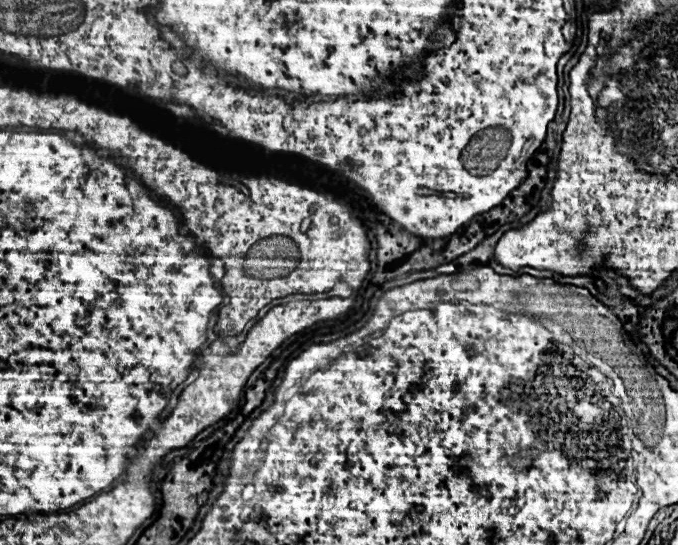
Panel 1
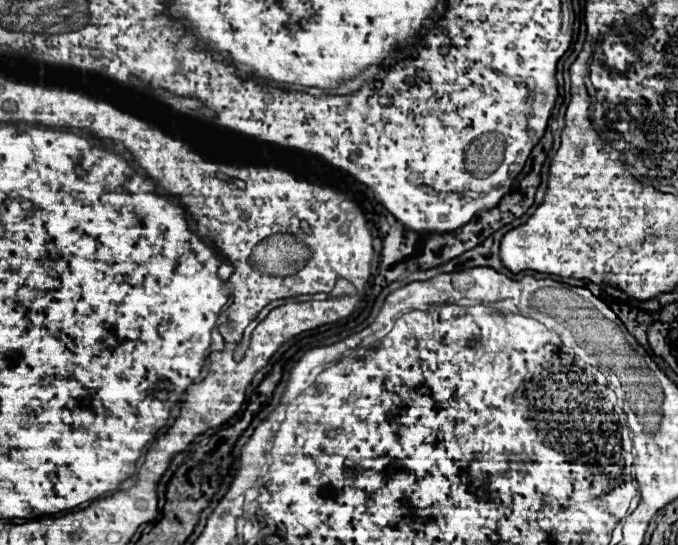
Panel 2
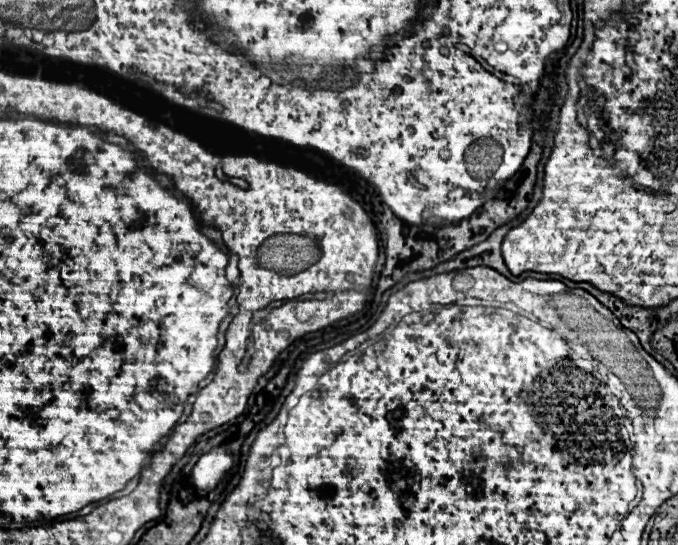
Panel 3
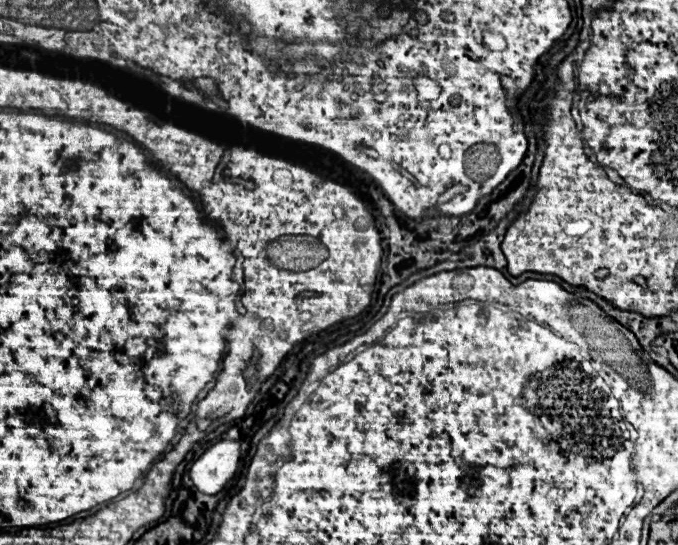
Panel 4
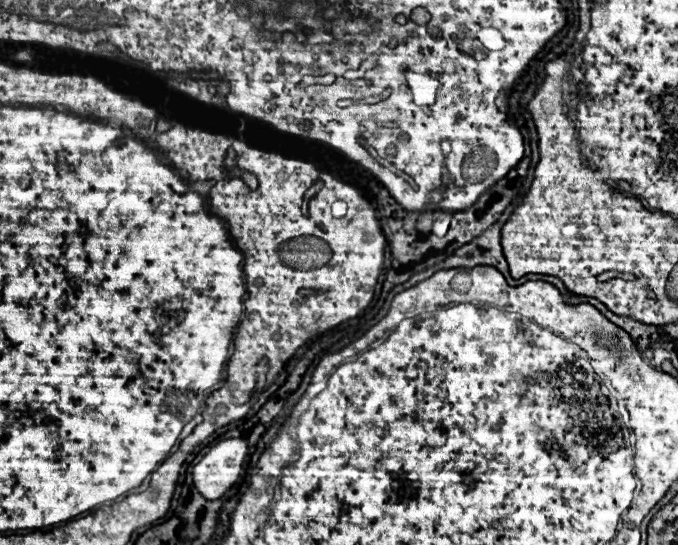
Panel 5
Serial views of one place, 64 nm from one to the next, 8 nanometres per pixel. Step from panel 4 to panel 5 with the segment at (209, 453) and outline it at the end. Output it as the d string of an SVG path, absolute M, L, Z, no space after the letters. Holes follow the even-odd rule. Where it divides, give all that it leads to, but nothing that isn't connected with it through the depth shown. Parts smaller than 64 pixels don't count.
M230 438L212 446L194 466L194 486L206 500L222 498L242 477L250 453L246 438Z

